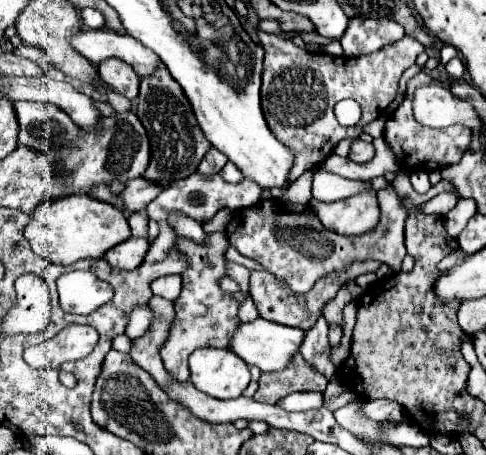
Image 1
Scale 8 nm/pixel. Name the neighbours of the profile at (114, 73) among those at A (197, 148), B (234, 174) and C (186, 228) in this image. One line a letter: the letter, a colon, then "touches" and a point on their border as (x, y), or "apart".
A: touches (138, 90)
B: apart
C: apart

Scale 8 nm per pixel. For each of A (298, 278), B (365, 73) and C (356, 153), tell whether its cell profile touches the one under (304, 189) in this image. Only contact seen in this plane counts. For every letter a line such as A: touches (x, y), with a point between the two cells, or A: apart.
A: touches (293, 202)
B: touches (301, 174)
C: apart

